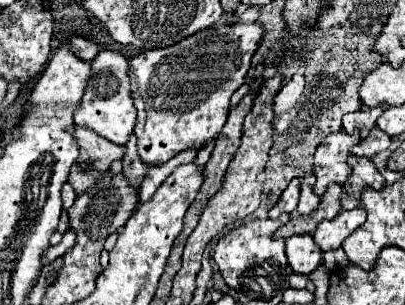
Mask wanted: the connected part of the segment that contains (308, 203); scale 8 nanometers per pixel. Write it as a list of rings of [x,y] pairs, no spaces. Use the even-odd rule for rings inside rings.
[[[307,173],[301,179],[301,199],[299,199],[299,205],[297,205],[297,211],[301,215],[313,213],[319,205],[319,197],[313,193],[313,185],[315,185],[315,177],[313,177],[313,173]]]

